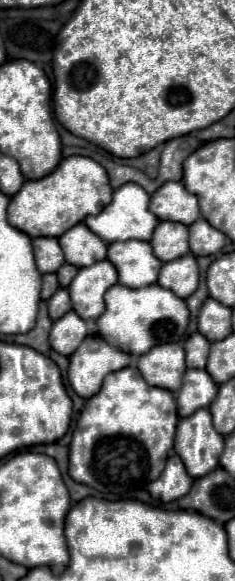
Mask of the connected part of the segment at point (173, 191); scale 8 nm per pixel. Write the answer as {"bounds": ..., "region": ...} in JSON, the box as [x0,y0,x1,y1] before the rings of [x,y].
{"bounds":[151,182,199,226],"region":[[[165,182],[151,196],[151,212],[155,212],[159,220],[175,220],[189,226],[199,218],[197,196],[189,194],[183,182]]]}

